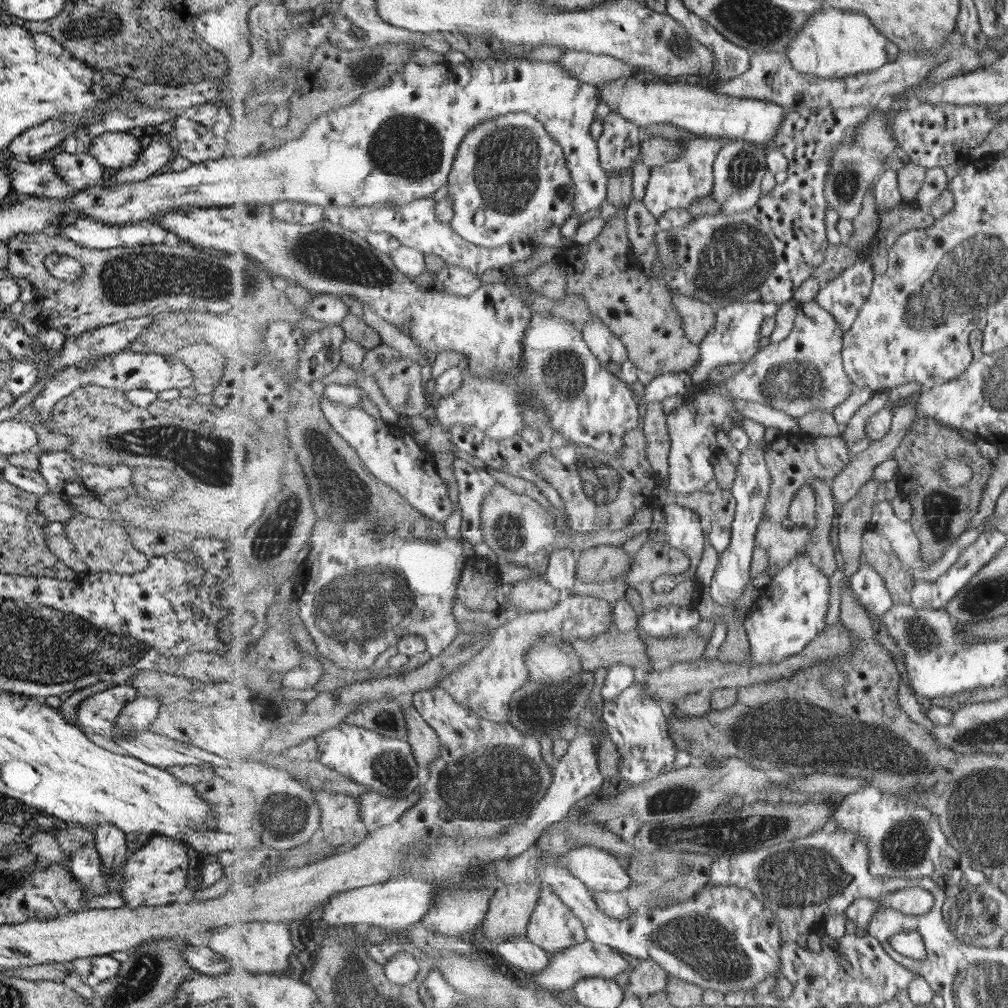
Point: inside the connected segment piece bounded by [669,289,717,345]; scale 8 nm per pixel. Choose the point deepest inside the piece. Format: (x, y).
(699, 317)

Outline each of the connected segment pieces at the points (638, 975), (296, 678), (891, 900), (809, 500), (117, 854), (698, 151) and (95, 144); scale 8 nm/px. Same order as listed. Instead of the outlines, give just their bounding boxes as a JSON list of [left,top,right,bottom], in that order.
[[626,960,670,998],[281,652,325,690],[880,886,935,916],[790,482,818,532],[91,824,126,872],[643,136,725,220],[88,132,142,172]]

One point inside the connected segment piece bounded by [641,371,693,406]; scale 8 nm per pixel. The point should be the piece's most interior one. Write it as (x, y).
(660, 387)

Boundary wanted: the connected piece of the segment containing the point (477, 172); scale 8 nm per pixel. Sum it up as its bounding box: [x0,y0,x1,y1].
[448,112,577,248]

